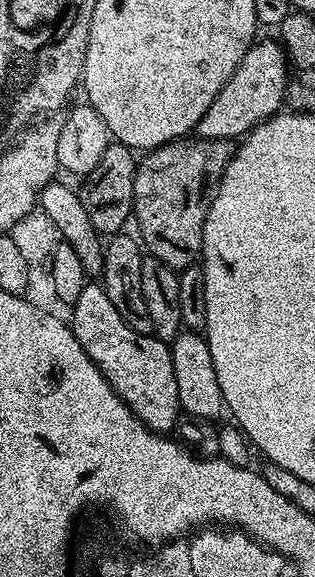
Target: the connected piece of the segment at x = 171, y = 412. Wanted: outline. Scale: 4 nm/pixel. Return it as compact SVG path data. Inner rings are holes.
M85 283L78 302L71 305L70 327L82 350L86 350L110 386L151 432L168 434L177 427L181 411L171 347L156 336L138 334L138 330L127 324L122 314L114 310L114 302L110 302L103 283Z

